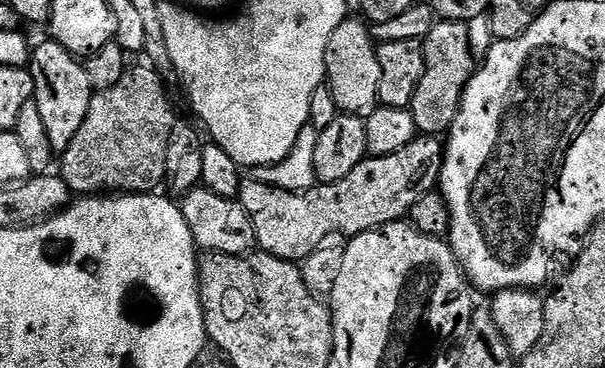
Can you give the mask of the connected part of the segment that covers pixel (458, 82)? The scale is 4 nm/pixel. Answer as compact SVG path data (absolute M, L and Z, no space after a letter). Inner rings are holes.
M438 20L424 39L425 66L423 79L415 87L409 108L413 112L415 127L421 135L445 135L455 123L465 88L475 72L471 43L467 43L468 24L464 21Z

